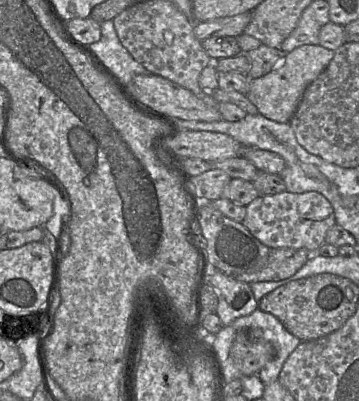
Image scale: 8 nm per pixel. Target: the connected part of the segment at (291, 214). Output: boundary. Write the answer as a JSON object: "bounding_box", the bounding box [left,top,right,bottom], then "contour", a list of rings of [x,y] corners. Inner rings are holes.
{"bounding_box":[242,192,336,253],"contour":[[[318,192],[291,193],[259,196],[246,207],[242,224],[265,246],[275,248],[307,249],[317,253],[325,243],[328,230],[336,225],[331,203]]]}

